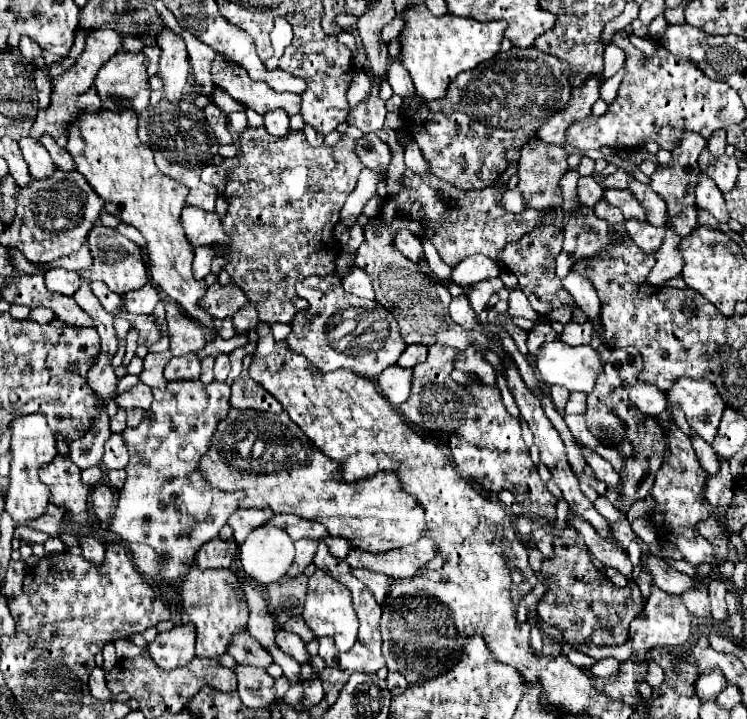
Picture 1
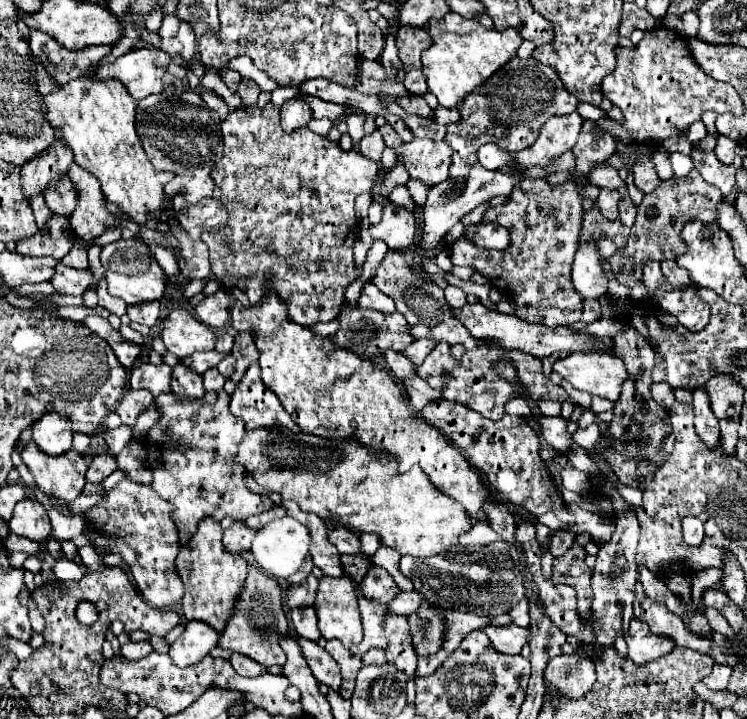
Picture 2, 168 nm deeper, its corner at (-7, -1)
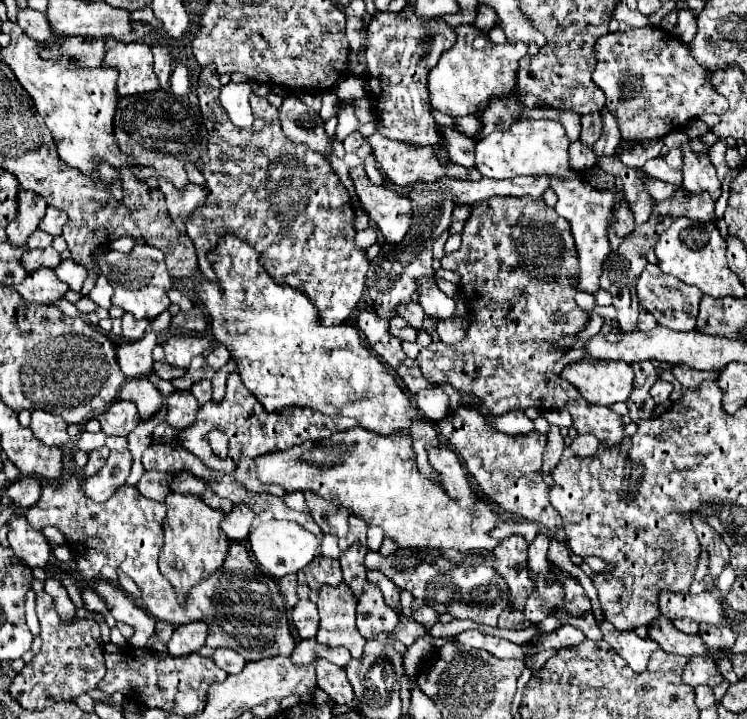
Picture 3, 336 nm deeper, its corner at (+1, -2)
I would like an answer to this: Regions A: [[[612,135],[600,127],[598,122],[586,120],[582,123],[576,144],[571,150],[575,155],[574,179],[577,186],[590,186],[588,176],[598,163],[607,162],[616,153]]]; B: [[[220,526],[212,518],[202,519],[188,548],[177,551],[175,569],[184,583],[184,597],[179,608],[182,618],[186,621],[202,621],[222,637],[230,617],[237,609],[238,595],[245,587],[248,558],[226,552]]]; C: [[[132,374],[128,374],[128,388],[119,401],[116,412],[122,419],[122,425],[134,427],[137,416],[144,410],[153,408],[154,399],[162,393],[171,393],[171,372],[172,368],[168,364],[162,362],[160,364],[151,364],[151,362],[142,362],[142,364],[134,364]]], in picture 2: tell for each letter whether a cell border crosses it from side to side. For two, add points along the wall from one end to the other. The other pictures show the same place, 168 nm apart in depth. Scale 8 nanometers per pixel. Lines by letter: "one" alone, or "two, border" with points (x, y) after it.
A: one
B: one
C: two, border (128, 388), (145, 388), (154, 398)

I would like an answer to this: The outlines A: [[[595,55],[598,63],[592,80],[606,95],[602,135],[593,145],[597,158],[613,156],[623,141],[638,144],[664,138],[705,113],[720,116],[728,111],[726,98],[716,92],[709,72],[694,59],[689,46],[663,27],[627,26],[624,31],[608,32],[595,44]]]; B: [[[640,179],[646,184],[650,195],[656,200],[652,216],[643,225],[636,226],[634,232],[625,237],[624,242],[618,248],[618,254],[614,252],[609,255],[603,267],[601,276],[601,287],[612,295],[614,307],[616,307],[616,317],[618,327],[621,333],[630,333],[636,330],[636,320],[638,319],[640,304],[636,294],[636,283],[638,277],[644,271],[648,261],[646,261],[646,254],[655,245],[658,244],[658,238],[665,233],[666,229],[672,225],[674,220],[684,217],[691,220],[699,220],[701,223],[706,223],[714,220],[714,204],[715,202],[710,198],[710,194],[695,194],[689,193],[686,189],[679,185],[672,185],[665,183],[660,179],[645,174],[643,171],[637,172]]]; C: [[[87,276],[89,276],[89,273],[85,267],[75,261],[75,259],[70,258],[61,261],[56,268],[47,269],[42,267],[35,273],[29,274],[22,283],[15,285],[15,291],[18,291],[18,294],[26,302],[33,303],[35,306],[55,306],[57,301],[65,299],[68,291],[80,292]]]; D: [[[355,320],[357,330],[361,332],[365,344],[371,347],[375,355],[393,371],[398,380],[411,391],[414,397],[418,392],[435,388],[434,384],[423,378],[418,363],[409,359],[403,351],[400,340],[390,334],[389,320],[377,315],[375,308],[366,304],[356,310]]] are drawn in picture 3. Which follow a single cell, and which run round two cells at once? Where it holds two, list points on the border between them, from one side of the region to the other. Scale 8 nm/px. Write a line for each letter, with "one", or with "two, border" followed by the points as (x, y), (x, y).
A: two, border (605, 107), (614, 113), (622, 141)
B: two, border (681, 186), (669, 198), (656, 202)
C: two, border (53, 269), (54, 273), (71, 289)
D: one

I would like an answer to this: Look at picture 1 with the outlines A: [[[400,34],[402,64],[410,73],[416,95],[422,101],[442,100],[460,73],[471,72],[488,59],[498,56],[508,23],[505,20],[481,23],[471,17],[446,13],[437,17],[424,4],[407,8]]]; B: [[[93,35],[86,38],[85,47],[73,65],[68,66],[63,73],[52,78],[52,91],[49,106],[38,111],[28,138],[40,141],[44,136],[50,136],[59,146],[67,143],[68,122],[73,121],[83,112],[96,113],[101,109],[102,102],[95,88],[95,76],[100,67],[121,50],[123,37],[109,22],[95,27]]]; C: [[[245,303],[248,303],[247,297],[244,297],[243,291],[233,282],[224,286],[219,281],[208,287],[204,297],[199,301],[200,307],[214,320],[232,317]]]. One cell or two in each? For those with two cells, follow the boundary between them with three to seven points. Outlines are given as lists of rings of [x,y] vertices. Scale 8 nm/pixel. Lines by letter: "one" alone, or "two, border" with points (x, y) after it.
A: one
B: one
C: one

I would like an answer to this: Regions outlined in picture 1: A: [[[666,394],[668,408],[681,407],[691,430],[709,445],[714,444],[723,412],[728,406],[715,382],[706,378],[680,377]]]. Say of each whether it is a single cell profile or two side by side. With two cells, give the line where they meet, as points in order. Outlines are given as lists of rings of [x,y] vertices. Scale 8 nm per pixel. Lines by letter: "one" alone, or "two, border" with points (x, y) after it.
A: one

